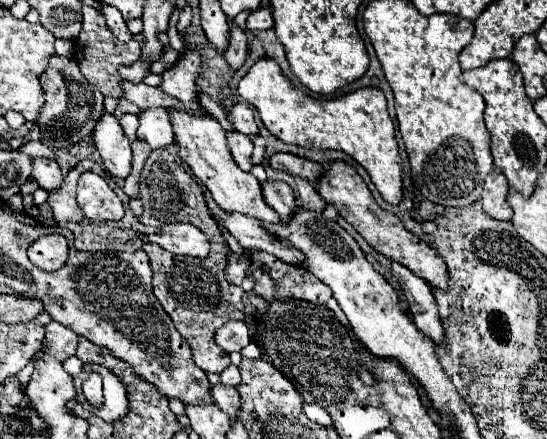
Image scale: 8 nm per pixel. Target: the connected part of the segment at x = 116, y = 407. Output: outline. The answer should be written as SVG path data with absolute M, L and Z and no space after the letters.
M85 364L82 372L78 376L74 376L74 386L82 388L82 382L86 380L91 372L98 372L104 380L104 406L102 408L94 408L88 404L88 400L78 392L76 400L92 414L100 416L104 422L116 422L120 418L124 418L130 410L130 402L128 402L128 388L126 384L120 380L120 376L116 376L112 370L104 368L100 365Z

